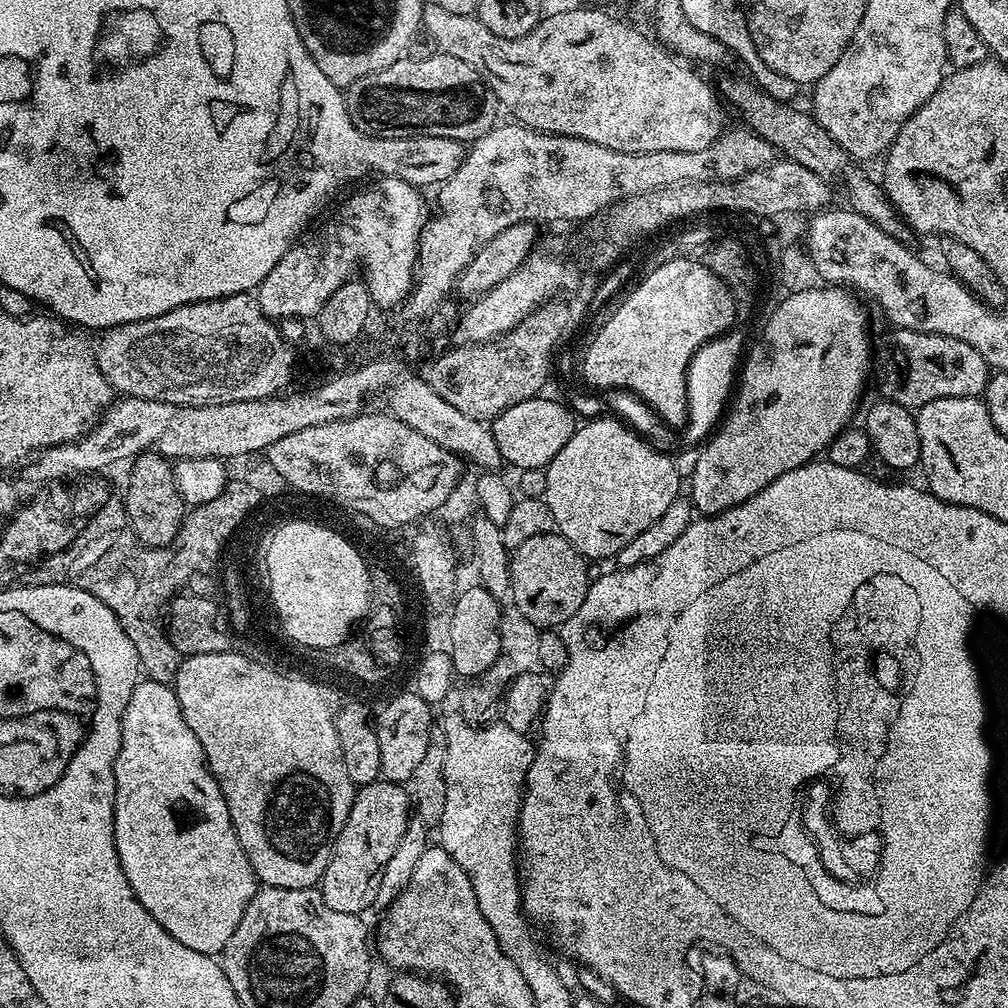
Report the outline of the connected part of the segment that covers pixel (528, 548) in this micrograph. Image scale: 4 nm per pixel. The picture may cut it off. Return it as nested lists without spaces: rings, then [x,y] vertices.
[[[553,530],[522,542],[510,556],[512,603],[541,630],[559,629],[576,613],[588,593],[589,561],[570,541]]]

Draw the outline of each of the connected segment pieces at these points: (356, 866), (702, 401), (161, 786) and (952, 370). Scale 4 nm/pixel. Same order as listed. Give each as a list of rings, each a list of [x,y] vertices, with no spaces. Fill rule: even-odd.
[[[381,778],[357,787],[350,814],[334,842],[330,862],[318,885],[330,910],[342,910],[342,914],[364,914],[368,907],[376,904],[380,876],[406,832],[410,819],[408,804],[410,806],[410,795],[405,785]]]
[[[732,328],[715,340],[705,343],[692,356],[687,374],[688,420],[682,432],[687,443],[698,444],[705,441],[719,425],[736,382],[744,352],[743,346],[743,334],[738,328]]]
[[[147,678],[141,679],[137,684],[134,694],[130,694],[130,702],[126,702],[124,717],[120,723],[120,749],[116,755],[116,763],[113,764],[114,778],[116,779],[116,809],[114,810],[114,838],[116,839],[116,849],[122,870],[126,874],[128,884],[134,890],[138,902],[146,906],[149,914],[160,923],[165,930],[182,946],[190,946],[190,950],[198,950],[202,954],[215,957],[224,951],[226,942],[230,942],[230,934],[238,930],[238,922],[242,922],[242,914],[246,914],[246,906],[254,898],[258,891],[258,881],[246,854],[242,850],[242,842],[238,842],[238,834],[234,830],[234,822],[230,818],[230,810],[226,806],[226,798],[218,786],[218,782],[212,776],[212,771],[208,768],[208,762],[204,758],[202,742],[186,726],[182,710],[178,706],[176,689],[172,684],[154,682]]]
[[[897,328],[889,331],[889,336],[884,336],[874,348],[874,384],[880,387],[879,395],[886,400],[893,400],[907,408],[918,410],[922,406],[926,406],[930,402],[934,402],[938,398],[966,398],[967,396],[974,396],[977,398],[983,397],[984,387],[988,384],[990,369],[988,363],[982,358],[982,354],[978,354],[978,350],[974,350],[974,346],[966,346],[966,342],[962,342],[958,338],[946,338],[942,334],[930,334],[929,332],[915,332],[914,330],[906,330],[905,328]]]

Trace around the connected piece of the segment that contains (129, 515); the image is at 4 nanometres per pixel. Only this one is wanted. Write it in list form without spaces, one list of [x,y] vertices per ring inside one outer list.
[[[149,450],[133,457],[129,470],[130,487],[122,503],[130,529],[150,548],[171,543],[186,517],[184,498],[171,461],[159,452]]]

